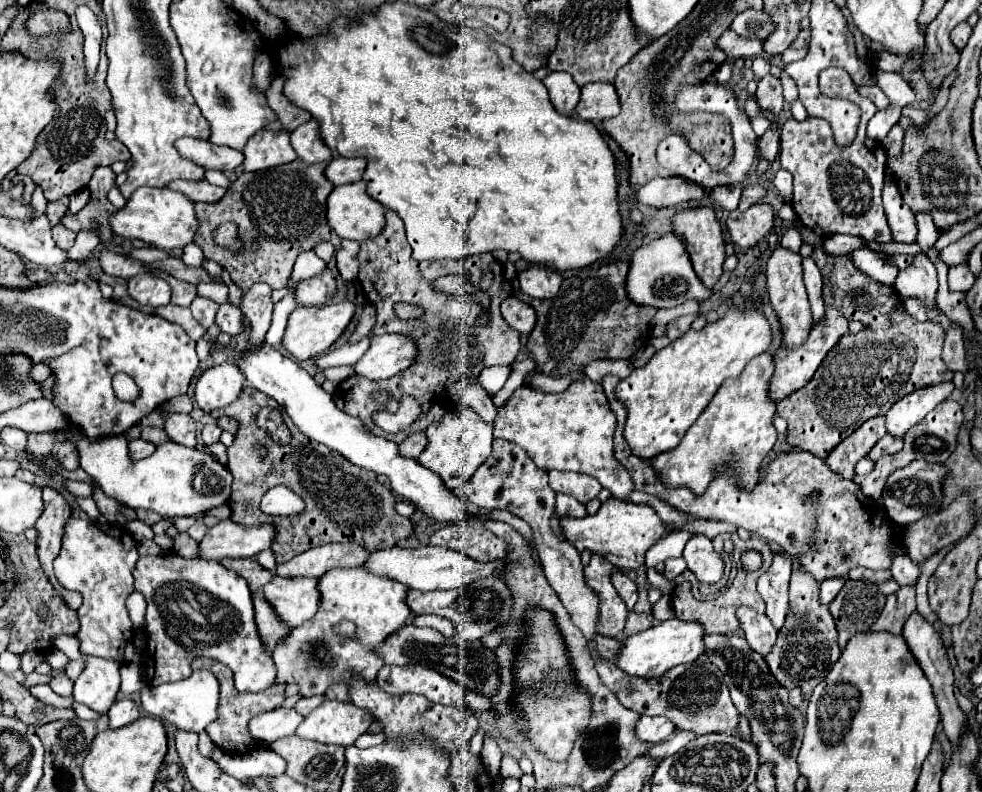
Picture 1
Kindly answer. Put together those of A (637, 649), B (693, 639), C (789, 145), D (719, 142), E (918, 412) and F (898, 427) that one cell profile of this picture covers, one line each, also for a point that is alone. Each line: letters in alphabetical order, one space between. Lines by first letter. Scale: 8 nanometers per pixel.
A B
C
D
E F

